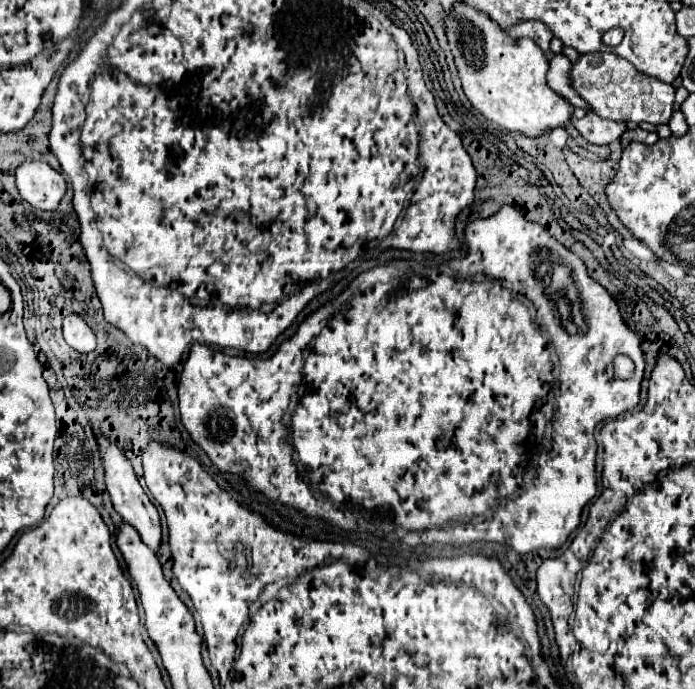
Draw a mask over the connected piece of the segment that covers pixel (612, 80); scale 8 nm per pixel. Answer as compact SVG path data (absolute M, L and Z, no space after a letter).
M581 55L581 59L571 69L571 79L577 93L587 99L593 111L605 119L613 121L647 121L653 125L667 123L673 113L675 89L659 79L651 79L651 75L643 75L635 71L631 63L619 59L615 55Z

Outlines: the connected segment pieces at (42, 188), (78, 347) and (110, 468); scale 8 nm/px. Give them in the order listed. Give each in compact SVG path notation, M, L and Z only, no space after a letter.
M43 161L23 163L17 169L17 189L21 197L35 209L55 211L65 195L67 183L61 173Z
M69 315L63 319L63 337L79 353L89 353L97 345L95 333L81 315Z
M109 445L109 449L105 451L103 455L103 467L105 467L105 485L107 485L107 491L111 495L111 501L113 501L113 507L115 511L123 517L125 523L133 525L137 529L137 533L141 535L143 543L157 551L161 547L161 523L159 523L159 513L155 509L155 505L149 501L149 497L145 495L131 463L125 459L125 455L115 447L115 445Z

